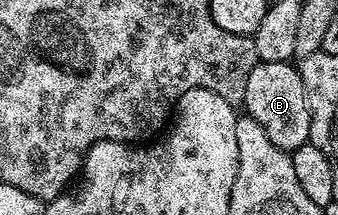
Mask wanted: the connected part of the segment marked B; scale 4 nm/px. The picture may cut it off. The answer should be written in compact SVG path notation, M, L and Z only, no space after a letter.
M257 62L254 70L250 70L250 82L246 82L243 107L247 115L253 116L258 126L266 130L270 142L282 151L291 154L298 146L309 143L312 115L308 109L304 80L295 63Z

